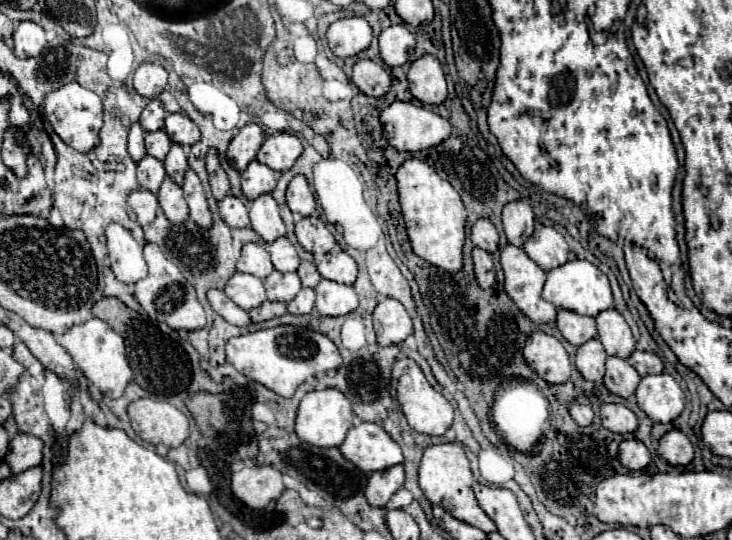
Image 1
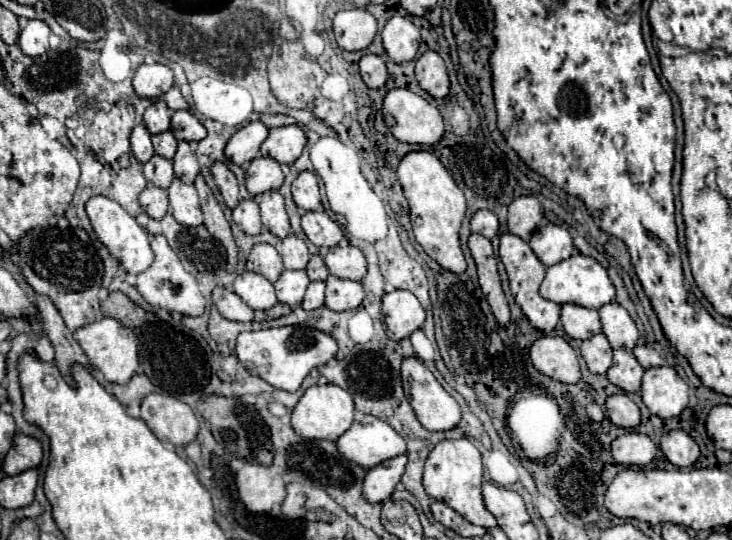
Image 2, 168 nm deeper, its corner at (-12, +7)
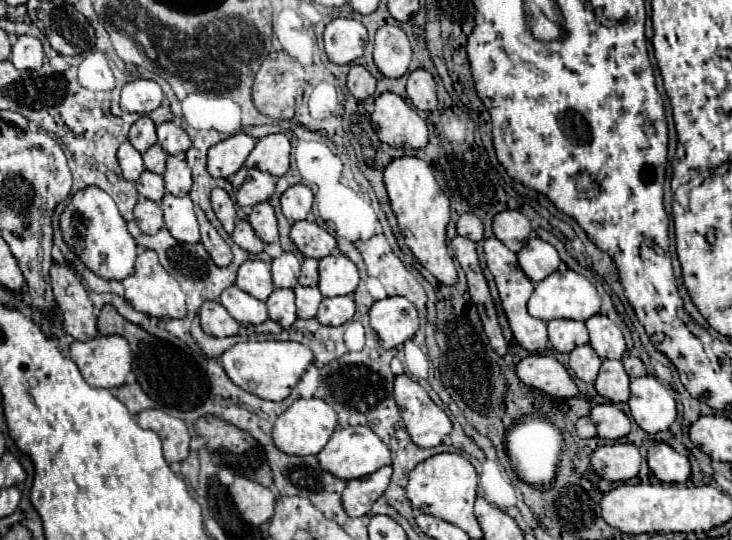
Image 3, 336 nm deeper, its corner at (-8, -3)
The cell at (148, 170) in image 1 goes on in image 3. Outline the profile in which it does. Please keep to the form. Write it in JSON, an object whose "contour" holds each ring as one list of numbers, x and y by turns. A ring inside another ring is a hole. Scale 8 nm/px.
{"contour":[[144,170,144,172,140,174,140,178,136,180,136,190,138,190,144,198,148,198,148,200,152,200,152,202,160,202,162,196,164,196,164,180,162,180,162,176]]}

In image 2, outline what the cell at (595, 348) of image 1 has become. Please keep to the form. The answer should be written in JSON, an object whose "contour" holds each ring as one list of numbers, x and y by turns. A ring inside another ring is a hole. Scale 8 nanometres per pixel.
{"contour":[[596,334,582,342,580,354,586,360,586,366,594,374,606,374,612,366,612,348,604,334]]}

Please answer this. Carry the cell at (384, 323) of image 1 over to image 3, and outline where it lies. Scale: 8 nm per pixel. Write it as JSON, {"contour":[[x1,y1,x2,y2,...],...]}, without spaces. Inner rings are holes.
{"contour":[[402,296,384,298,372,304,370,326,384,348,402,348,402,344,418,332,418,312,414,304]]}

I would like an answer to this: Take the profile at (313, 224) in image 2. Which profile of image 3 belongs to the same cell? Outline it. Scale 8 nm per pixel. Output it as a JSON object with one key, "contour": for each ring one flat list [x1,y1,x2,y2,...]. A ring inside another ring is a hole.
{"contour":[[300,220,292,226,290,240,306,258,316,258,316,260,328,256,336,248,334,236,330,236,316,222,308,220]]}

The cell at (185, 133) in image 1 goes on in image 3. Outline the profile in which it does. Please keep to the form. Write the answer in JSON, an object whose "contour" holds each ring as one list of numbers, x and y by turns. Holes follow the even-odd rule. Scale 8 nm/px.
{"contour":[[164,122,156,128,156,136,158,136,158,144,162,146,162,150,166,154,178,154,178,152,186,152,192,142,188,140,188,134,182,126,178,126,176,122]]}

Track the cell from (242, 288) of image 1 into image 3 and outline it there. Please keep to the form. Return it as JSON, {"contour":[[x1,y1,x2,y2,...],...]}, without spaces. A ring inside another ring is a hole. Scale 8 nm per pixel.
{"contour":[[228,286,220,294,220,304,240,324,262,324,268,320,266,304,262,300,252,298,248,292,242,292,236,286]]}

